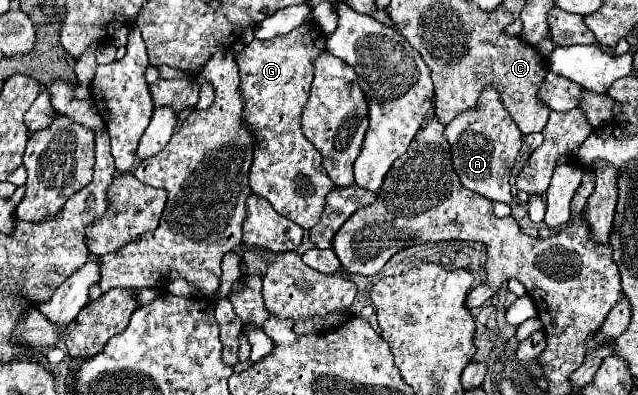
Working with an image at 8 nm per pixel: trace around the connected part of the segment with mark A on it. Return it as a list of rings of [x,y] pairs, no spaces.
[[[493,86],[485,88],[479,102],[481,104],[475,110],[461,114],[451,124],[447,124],[445,136],[447,136],[447,140],[451,144],[451,152],[453,152],[453,168],[465,188],[469,188],[493,202],[509,204],[511,216],[519,222],[527,212],[525,208],[514,202],[509,180],[511,180],[513,162],[521,150],[523,136],[521,136],[517,124],[513,124],[513,120],[509,118],[509,112],[505,112],[505,108],[499,100],[499,94]]]

